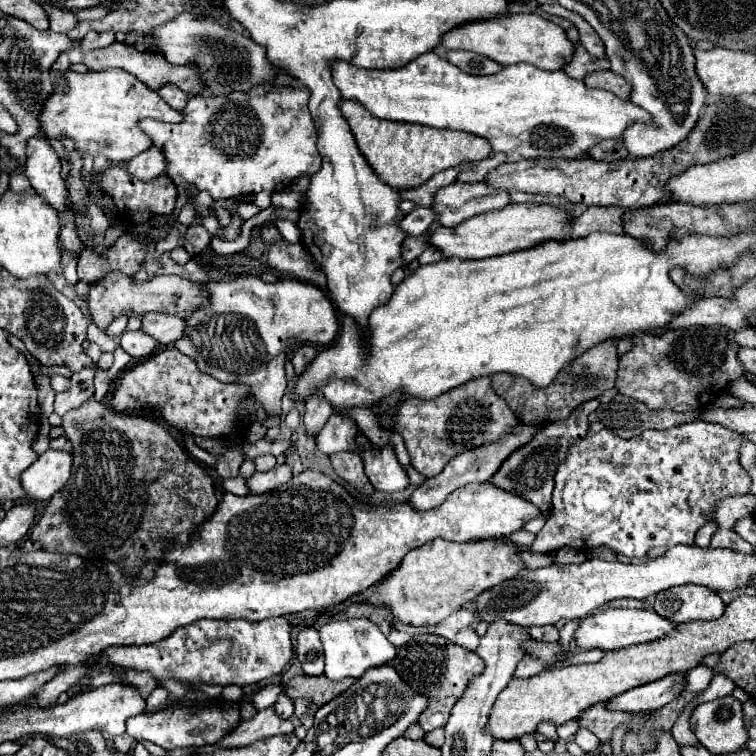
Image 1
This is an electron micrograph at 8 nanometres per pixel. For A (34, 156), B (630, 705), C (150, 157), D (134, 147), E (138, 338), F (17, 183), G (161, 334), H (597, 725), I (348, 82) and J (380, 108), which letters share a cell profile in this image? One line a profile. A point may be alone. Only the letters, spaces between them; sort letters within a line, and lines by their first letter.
A
B
C
D
E
F
G
H
I J

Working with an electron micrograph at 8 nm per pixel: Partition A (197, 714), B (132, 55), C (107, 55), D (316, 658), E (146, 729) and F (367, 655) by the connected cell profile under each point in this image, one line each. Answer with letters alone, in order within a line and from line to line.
A E
B C
D
F

